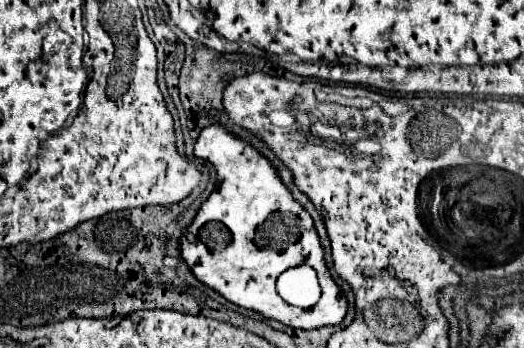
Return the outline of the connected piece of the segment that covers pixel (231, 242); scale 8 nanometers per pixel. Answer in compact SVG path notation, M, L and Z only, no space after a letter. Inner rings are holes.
M209 125L201 131L195 143L195 155L213 163L219 177L217 193L211 193L211 197L201 205L195 221L189 225L185 237L181 239L181 257L193 269L197 279L221 293L227 301L245 309L253 309L267 319L277 319L295 329L339 325L347 315L349 301L329 273L323 245L319 241L311 215L281 181L277 167L249 141L235 137L223 125ZM291 219L295 219L295 223ZM209 221L223 223L231 235L219 235L217 243L209 247L197 247L201 227ZM297 227L301 227L301 237L293 233ZM303 263L309 263L317 269L323 287L321 301L311 309L293 307L285 303L275 291L277 277L285 269Z

